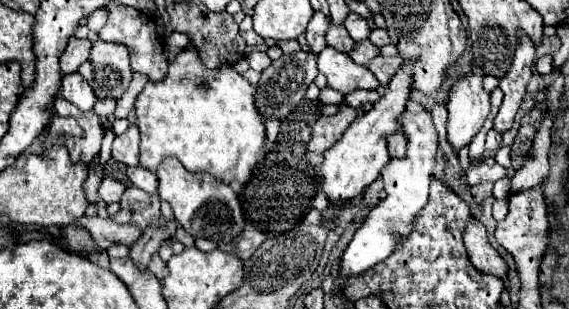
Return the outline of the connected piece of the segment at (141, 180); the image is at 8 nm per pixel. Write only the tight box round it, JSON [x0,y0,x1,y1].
[127,166,157,194]

